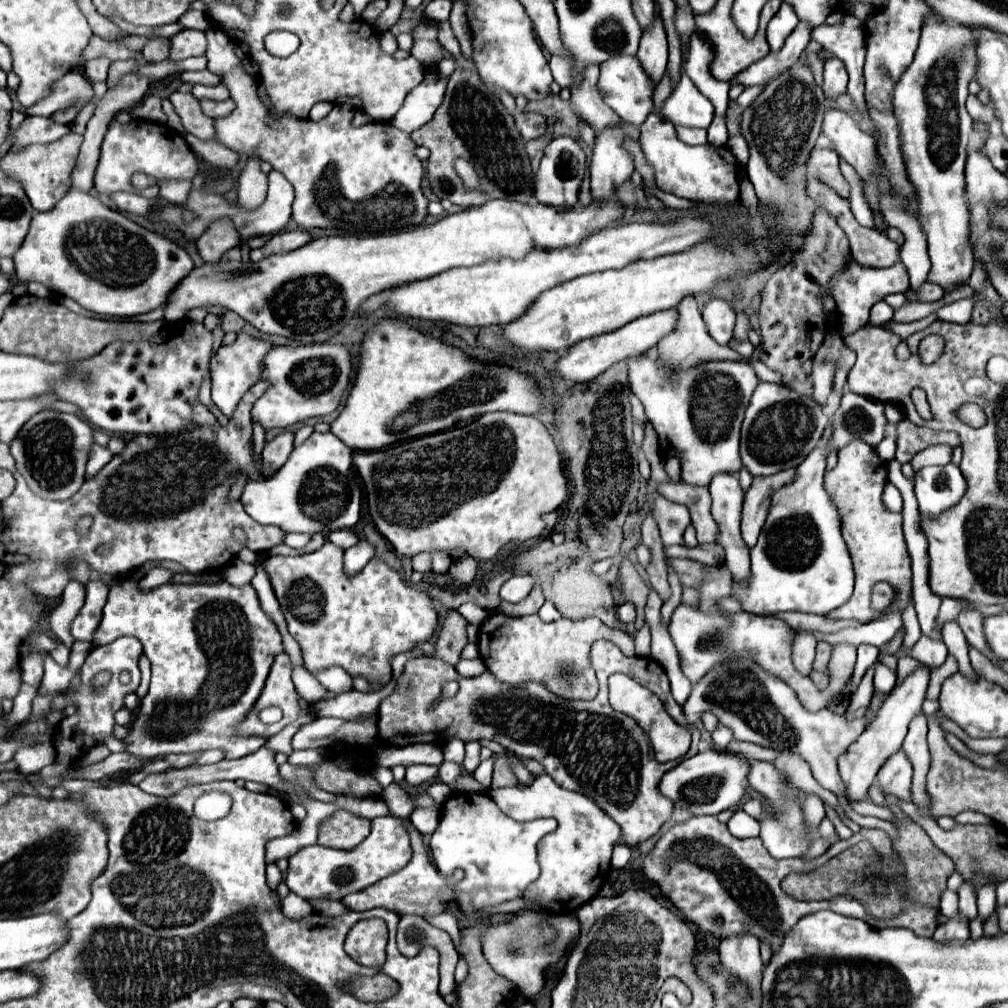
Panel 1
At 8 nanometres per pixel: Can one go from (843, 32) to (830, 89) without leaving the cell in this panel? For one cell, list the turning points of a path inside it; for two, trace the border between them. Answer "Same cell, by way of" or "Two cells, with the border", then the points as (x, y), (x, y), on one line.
Two cells, with the border (828, 54), (836, 55), (846, 65), (849, 75), (847, 92)

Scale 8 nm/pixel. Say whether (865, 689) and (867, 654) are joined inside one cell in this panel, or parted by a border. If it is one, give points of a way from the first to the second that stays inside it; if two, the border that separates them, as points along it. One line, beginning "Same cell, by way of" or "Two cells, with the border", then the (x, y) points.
Two cells, with the border (855, 692), (863, 676), (865, 675), (865, 672), (877, 661)

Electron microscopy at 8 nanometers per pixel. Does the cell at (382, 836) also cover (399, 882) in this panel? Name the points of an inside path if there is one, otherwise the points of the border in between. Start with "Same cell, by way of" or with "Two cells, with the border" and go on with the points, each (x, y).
Two cells, with the border (341, 900), (346, 895), (356, 891), (363, 891), (366, 887), (380, 882), (380, 879), (389, 877), (408, 865), (413, 855), (408, 823)

